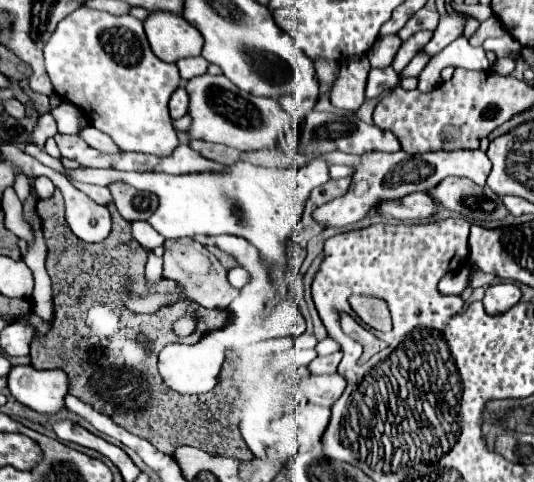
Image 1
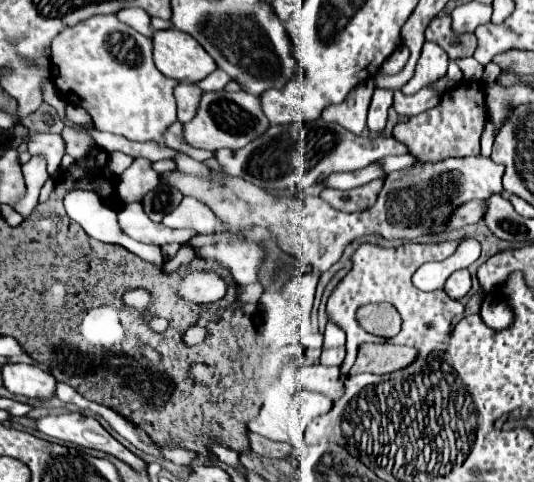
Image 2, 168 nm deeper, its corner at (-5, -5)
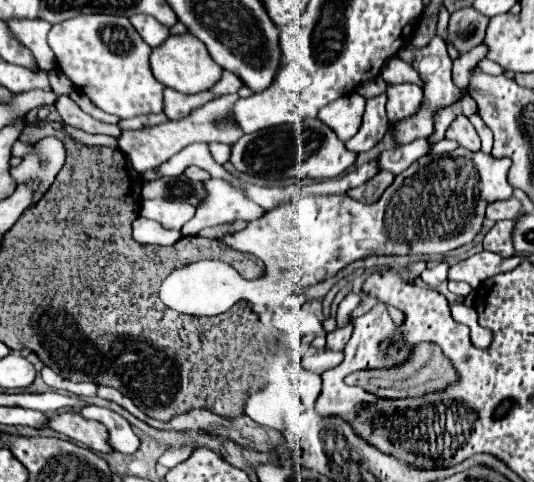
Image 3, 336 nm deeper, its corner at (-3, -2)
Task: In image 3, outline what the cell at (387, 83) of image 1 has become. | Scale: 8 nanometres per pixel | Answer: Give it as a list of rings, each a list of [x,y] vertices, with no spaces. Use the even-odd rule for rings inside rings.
[[[379,94],[379,96],[367,100],[367,108],[365,108],[363,124],[361,124],[359,132],[349,142],[345,142],[345,146],[349,150],[353,150],[357,154],[365,152],[383,138],[383,134],[389,128],[389,120],[385,114],[385,102],[387,102],[387,94]]]

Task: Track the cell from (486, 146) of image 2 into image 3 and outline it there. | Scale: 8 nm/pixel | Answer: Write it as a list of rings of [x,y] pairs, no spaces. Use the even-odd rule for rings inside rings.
[[[475,112],[469,120],[471,120],[471,124],[477,128],[477,134],[479,134],[479,138],[481,138],[481,150],[483,150],[483,152],[491,152],[491,146],[493,146],[493,134],[491,134],[491,130],[487,128],[487,124],[479,118],[477,112]]]

